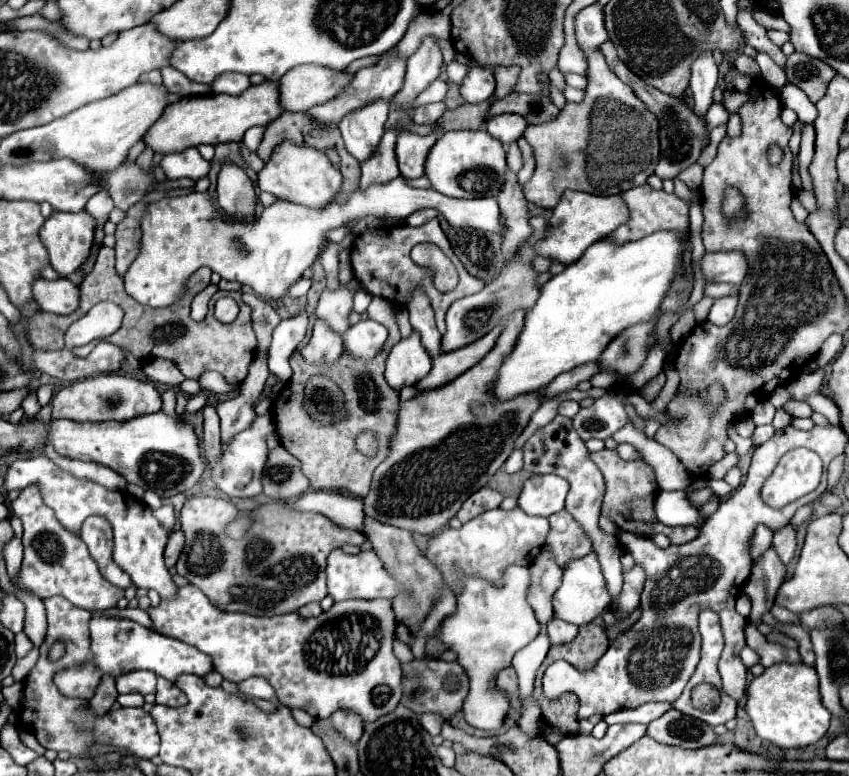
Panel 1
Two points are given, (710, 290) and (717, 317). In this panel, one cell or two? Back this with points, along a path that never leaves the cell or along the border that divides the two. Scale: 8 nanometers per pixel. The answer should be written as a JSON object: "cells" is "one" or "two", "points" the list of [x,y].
{"cells":"two","points":[[714,300],[723,297],[734,296],[734,294],[737,293]]}

